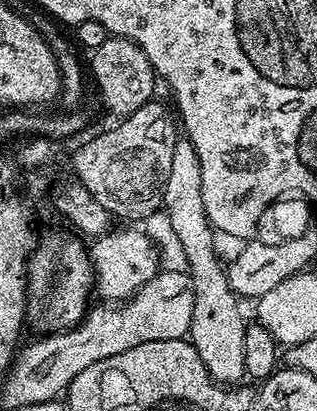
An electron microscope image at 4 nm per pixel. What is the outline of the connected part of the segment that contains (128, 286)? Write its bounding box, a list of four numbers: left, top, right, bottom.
[90,228,159,304]

